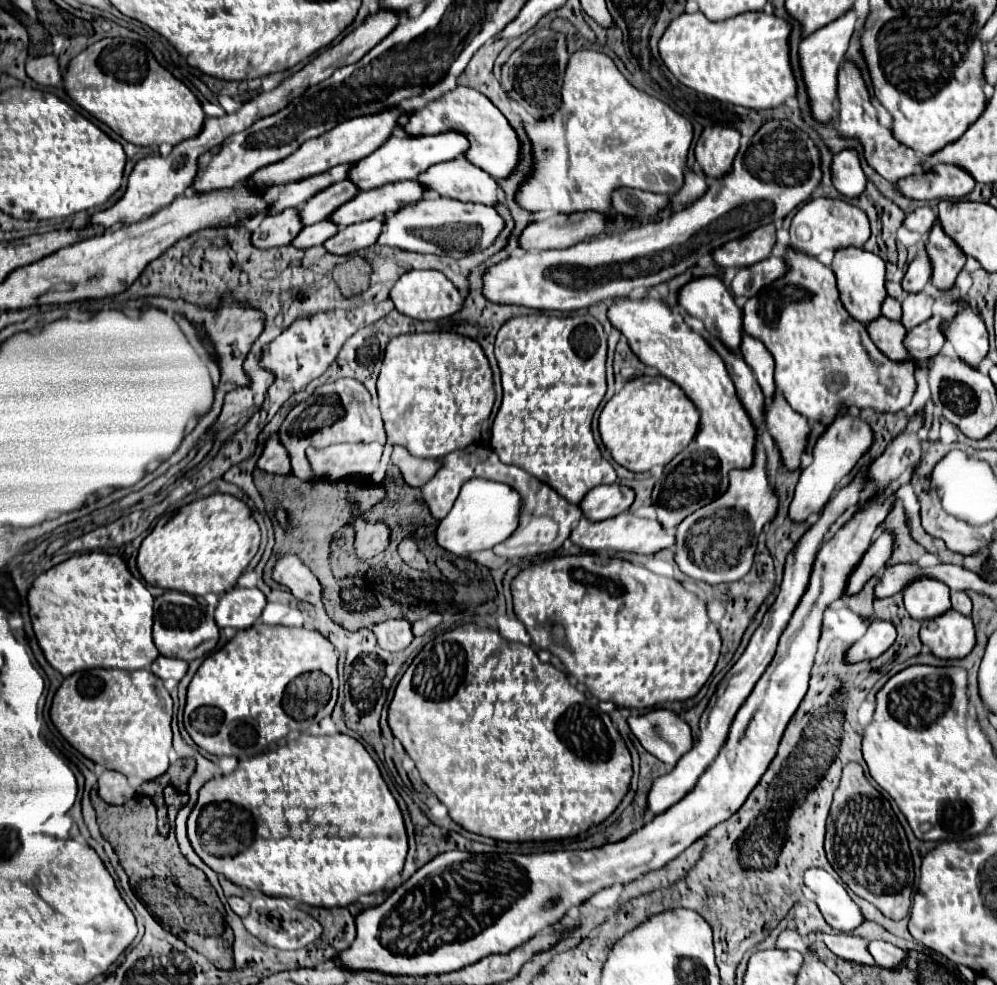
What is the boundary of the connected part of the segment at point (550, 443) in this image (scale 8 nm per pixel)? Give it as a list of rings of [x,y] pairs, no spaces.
[[[545,314],[517,316],[501,326],[495,340],[495,358],[501,368],[503,402],[493,420],[491,446],[497,450],[501,462],[523,468],[531,476],[549,484],[571,504],[579,504],[583,496],[599,484],[613,484],[617,480],[615,470],[601,456],[591,432],[591,418],[607,392],[607,336],[603,326],[587,314],[565,318]]]

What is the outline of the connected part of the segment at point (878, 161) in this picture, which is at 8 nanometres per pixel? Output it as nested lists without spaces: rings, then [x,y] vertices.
[[[847,60],[843,62],[843,66],[839,70],[839,90],[837,92],[839,92],[837,132],[844,138],[857,138],[861,142],[863,156],[875,172],[879,172],[889,182],[897,182],[897,180],[921,170],[923,160],[913,150],[909,150],[907,146],[897,142],[893,138],[891,130],[887,130],[879,124],[877,110],[869,100],[869,92],[863,78],[861,78],[861,72],[855,64],[851,64]]]

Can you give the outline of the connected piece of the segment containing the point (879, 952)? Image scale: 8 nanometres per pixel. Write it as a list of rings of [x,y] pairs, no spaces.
[[[881,940],[871,942],[869,944],[869,952],[873,954],[873,958],[877,960],[877,964],[881,968],[895,968],[909,956],[909,952],[897,948],[897,946],[889,944],[889,942],[881,942]]]

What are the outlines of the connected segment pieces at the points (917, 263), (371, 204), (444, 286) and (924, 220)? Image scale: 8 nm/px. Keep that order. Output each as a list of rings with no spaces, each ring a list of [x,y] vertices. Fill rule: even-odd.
[[[919,256],[915,258],[909,268],[907,268],[907,274],[903,278],[903,290],[905,292],[921,292],[927,282],[931,280],[931,274],[933,274],[933,266],[931,266],[931,260],[929,256]]]
[[[413,180],[385,184],[385,186],[379,186],[373,190],[359,192],[353,200],[345,202],[339,210],[335,210],[329,216],[329,220],[343,228],[343,226],[351,226],[357,222],[381,218],[385,214],[393,214],[401,206],[421,200],[423,192],[425,192],[425,188]]]
[[[411,270],[409,274],[403,274],[403,278],[399,278],[391,288],[389,296],[401,314],[417,320],[447,318],[461,308],[461,298],[463,298],[459,290],[453,286],[453,282],[437,270]]]
[[[921,206],[917,208],[915,212],[911,212],[905,222],[903,222],[907,228],[911,228],[913,232],[919,232],[919,234],[927,234],[931,232],[931,228],[937,224],[937,214],[929,208],[929,206]]]

